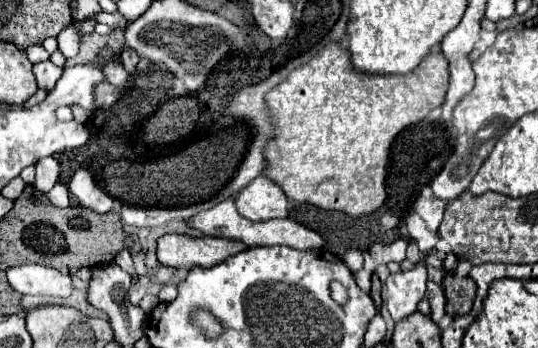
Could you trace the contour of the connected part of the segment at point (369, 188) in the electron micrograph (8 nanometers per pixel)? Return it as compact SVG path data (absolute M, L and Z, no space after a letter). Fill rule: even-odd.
M328 43L308 63L294 69L286 81L266 95L268 107L274 115L274 125L278 125L278 137L274 137L274 141L266 147L270 171L266 169L264 173L278 181L278 185L286 191L286 197L298 203L312 203L352 217L368 215L386 199L386 163L394 137L402 129L420 123L430 109L442 105L448 83L450 69L440 49L430 51L408 75L362 77L362 73L350 73L350 57L346 57L346 49L340 43Z

